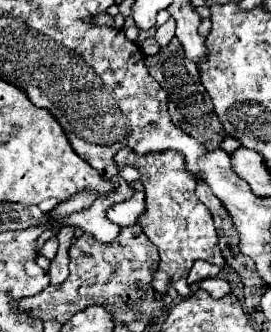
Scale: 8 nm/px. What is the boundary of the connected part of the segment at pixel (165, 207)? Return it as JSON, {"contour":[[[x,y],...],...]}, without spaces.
{"contour":[[[124,147],[116,153],[116,163],[126,163],[140,171],[140,181],[146,193],[146,211],[142,213],[138,223],[142,225],[144,235],[158,247],[158,267],[170,275],[172,285],[186,279],[192,263],[198,259],[224,267],[214,221],[206,205],[202,205],[202,201],[198,201],[194,195],[196,181],[194,177],[190,177],[190,173],[186,173],[182,153],[174,153],[172,149],[168,149],[166,153],[138,155],[132,149]]]}

